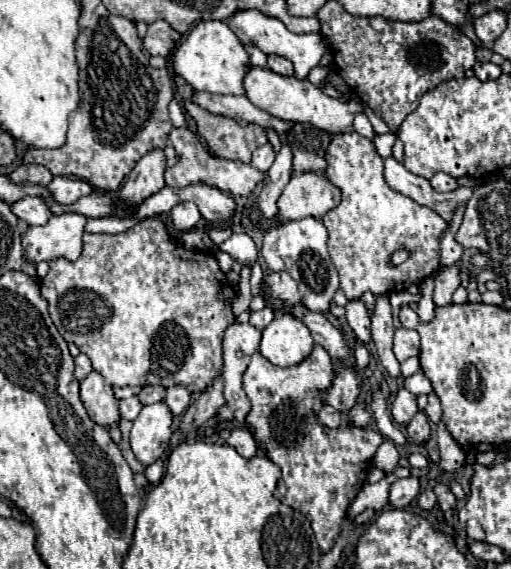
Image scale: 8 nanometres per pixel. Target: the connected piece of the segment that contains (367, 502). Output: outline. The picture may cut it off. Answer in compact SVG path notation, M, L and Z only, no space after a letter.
M397 466L393 472L385 474L377 484L365 484L361 488L361 492L357 494L357 498L353 500L353 504L349 506L347 516L357 516L359 512L363 512L365 508L373 508L373 510L383 510L387 500L389 500L389 488L395 480L409 476L409 468Z

